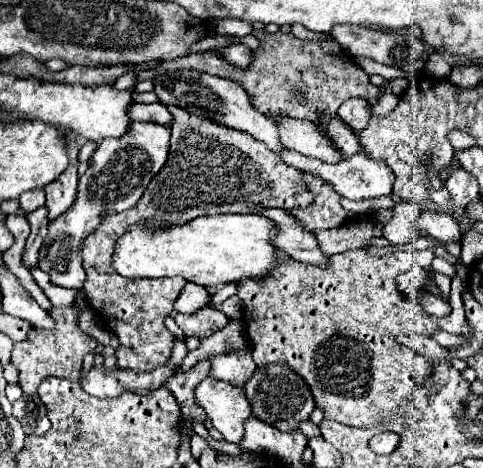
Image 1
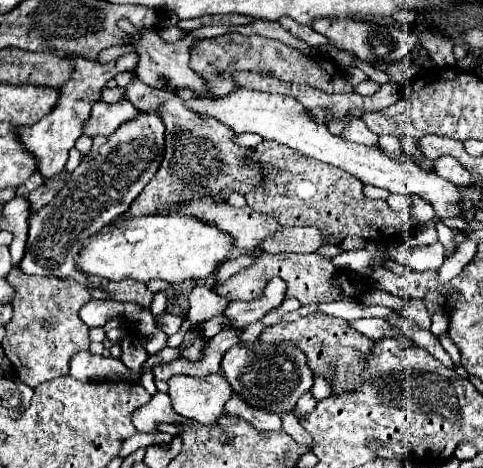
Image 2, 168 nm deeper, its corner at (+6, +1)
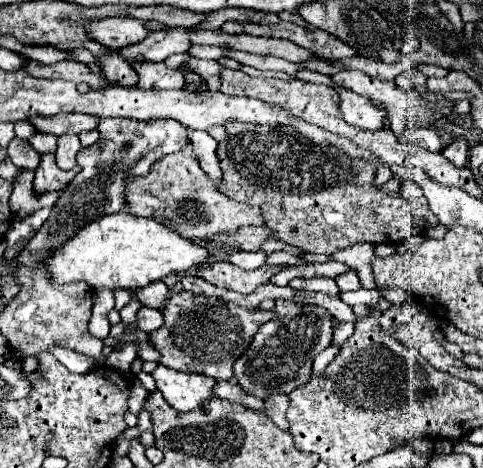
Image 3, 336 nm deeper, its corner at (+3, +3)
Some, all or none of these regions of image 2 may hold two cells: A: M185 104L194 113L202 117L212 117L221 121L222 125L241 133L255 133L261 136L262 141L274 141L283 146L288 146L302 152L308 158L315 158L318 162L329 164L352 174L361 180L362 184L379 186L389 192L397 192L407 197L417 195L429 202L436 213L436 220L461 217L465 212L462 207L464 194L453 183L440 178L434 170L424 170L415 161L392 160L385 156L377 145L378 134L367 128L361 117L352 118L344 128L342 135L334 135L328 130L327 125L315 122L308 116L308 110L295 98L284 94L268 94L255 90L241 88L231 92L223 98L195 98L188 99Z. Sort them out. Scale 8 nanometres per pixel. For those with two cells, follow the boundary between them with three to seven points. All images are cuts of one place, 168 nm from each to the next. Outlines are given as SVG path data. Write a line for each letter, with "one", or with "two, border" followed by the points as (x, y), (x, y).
A: two, border (341, 137), (359, 143), (376, 148)

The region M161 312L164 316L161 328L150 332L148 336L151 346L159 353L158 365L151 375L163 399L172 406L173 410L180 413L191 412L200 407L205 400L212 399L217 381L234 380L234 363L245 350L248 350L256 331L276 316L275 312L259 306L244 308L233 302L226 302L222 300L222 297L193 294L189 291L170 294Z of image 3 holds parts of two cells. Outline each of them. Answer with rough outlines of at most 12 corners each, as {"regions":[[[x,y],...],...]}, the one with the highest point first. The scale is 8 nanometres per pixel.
{"regions":[[[170,294],[150,332],[157,364],[234,380],[275,312]],[[158,364],[151,375],[163,399],[180,413],[212,399],[210,376]]]}

